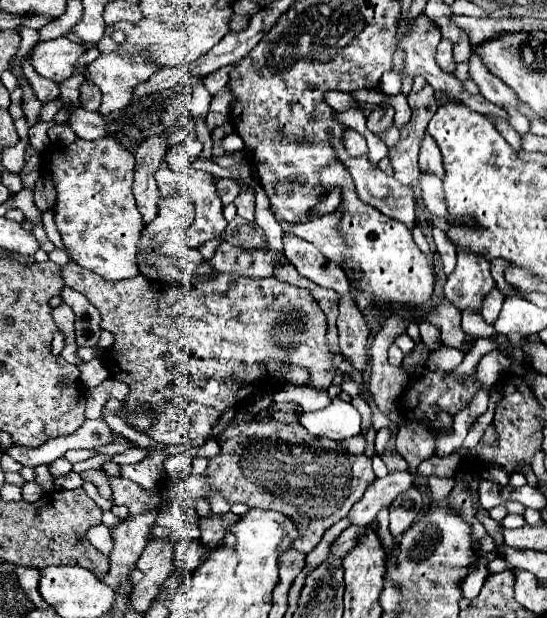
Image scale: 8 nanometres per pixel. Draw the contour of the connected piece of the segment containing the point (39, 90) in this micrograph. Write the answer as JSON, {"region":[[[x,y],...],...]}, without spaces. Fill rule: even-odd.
{"region":[[[30,51],[28,55],[24,55],[24,57],[22,57],[22,69],[24,69],[24,77],[28,79],[28,83],[32,85],[34,93],[36,93],[36,97],[38,97],[42,103],[56,99],[56,97],[60,95],[58,85],[56,85],[54,81],[42,79],[42,77],[40,77],[40,75],[34,71],[34,67],[30,67],[30,55],[32,55],[32,51]]]}

